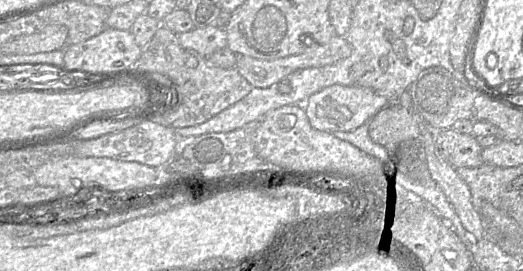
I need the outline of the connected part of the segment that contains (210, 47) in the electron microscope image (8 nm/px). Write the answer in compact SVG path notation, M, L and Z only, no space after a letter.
M208 26L180 34L179 42L184 49L209 57L215 51L228 46L228 37L226 29Z

